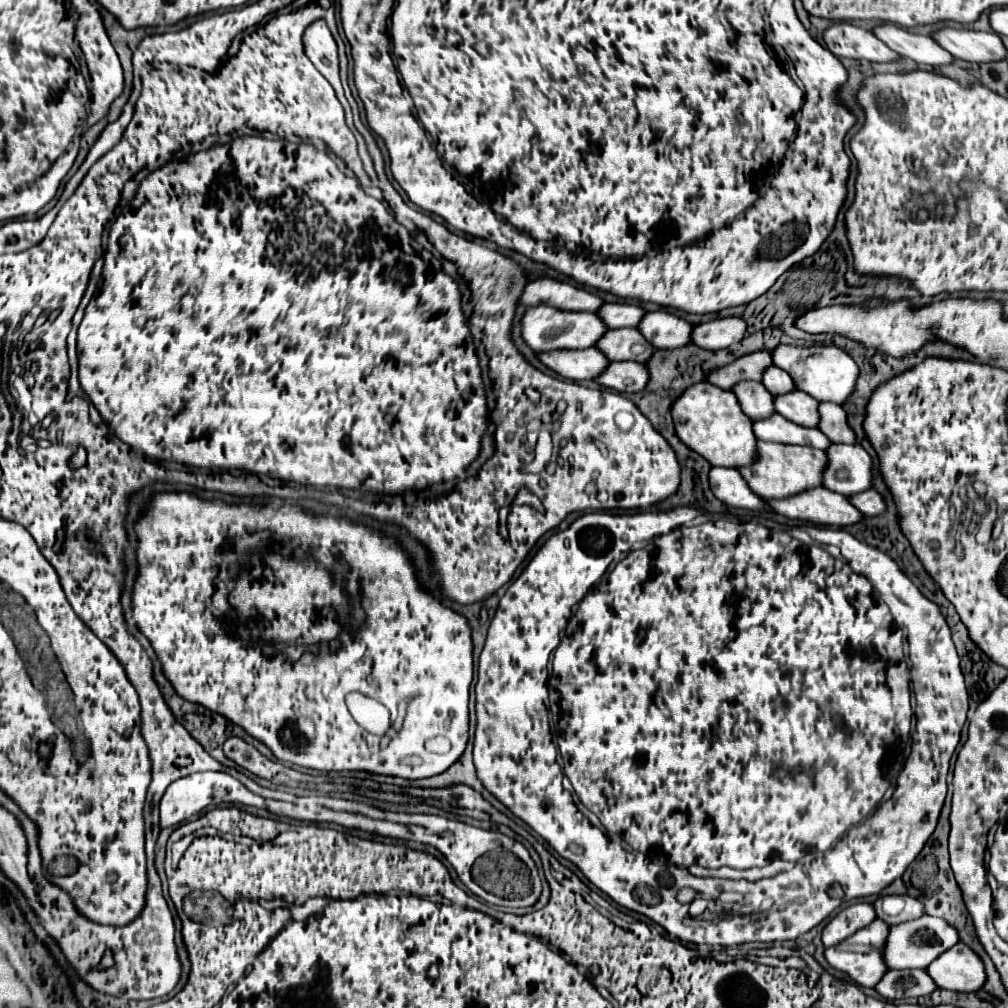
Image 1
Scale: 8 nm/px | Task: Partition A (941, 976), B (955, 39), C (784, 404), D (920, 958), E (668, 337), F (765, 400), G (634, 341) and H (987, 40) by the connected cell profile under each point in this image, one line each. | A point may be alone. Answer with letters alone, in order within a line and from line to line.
A
B H
C
D
E
F
G

